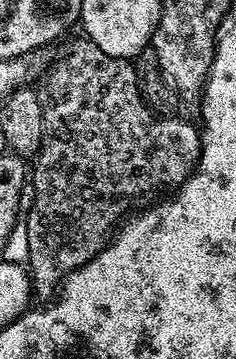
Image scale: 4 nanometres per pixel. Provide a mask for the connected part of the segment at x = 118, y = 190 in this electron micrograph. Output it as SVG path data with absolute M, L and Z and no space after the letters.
M80 39L68 57L53 67L52 74L38 85L38 92L44 112L44 138L30 165L32 206L22 232L28 245L26 265L32 271L61 269L61 274L67 275L103 251L114 227L121 224L135 201L167 185L179 187L192 174L200 161L200 129L177 115L153 113L138 91L135 64L123 57L106 55L87 39Z

